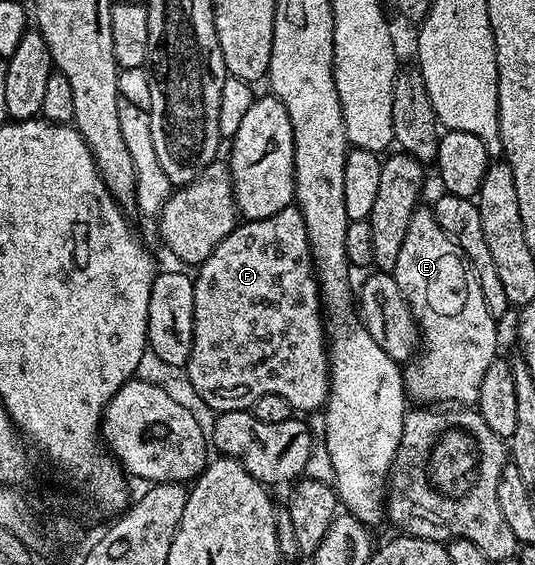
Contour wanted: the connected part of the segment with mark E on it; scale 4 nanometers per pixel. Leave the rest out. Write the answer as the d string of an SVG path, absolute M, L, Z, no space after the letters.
M418 207L410 219L410 228L406 231L406 240L402 243L402 252L398 254L395 279L408 300L408 306L420 328L422 348L411 363L403 366L404 392L413 402L436 407L441 403L451 403L456 407L472 407L479 402L482 377L492 361L497 360L496 325L497 318L488 310L486 299L482 295L480 280L472 270L464 252L456 245L455 239L446 235L438 223L431 208Z

